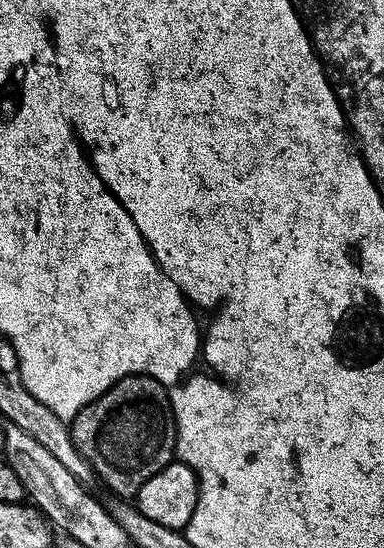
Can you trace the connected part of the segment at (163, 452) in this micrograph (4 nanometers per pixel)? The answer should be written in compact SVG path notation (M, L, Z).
M131 375L128 379L121 379L111 391L104 397L100 397L92 405L88 405L80 414L74 418L72 424L74 432L74 443L78 446L78 451L90 462L91 472L99 475L112 490L115 491L114 495L119 500L134 501L137 500L140 489L144 489L144 485L148 485L148 481L152 481L152 477L156 477L163 471L169 463L175 462L178 454L178 422L174 416L174 410L170 404L168 393L164 389L164 385L160 385L160 381L156 381L150 375Z

